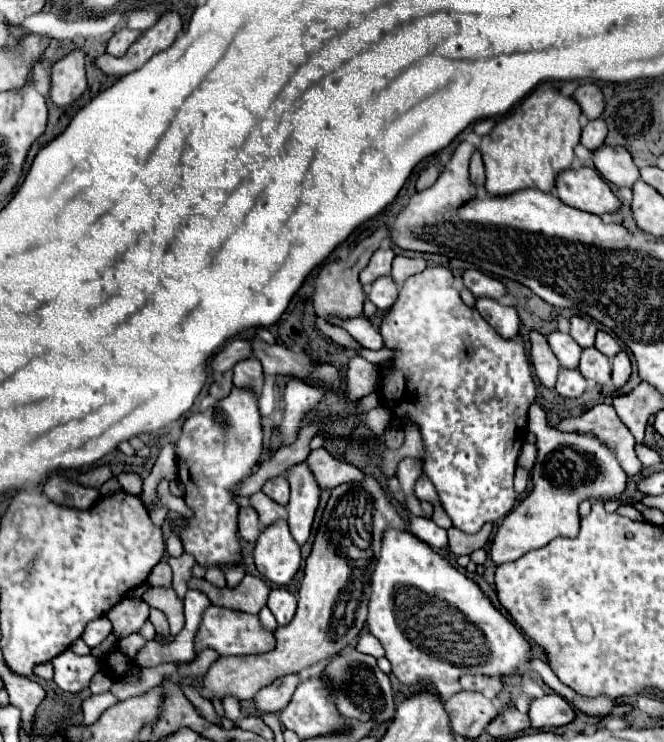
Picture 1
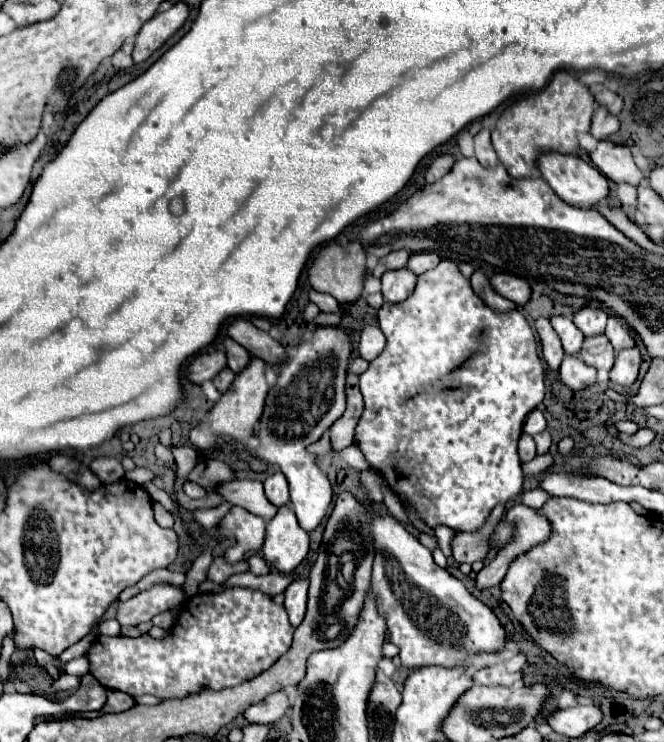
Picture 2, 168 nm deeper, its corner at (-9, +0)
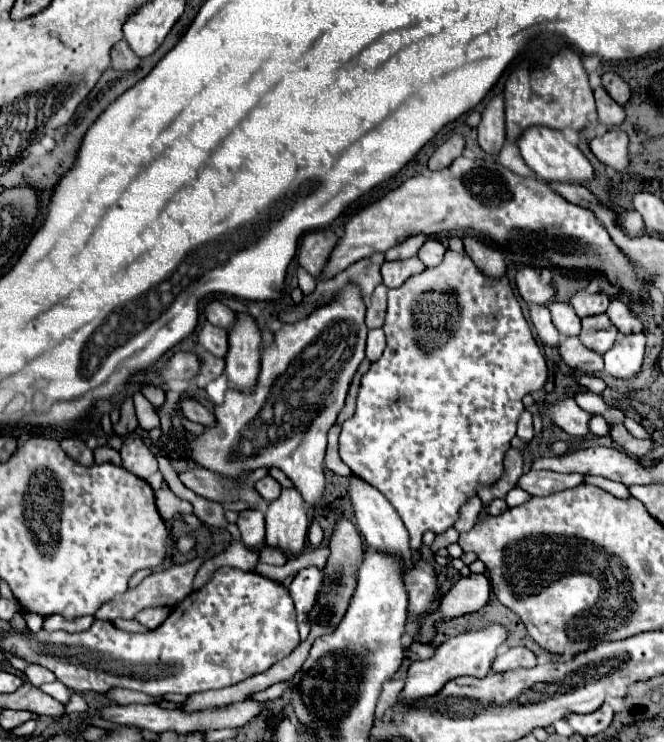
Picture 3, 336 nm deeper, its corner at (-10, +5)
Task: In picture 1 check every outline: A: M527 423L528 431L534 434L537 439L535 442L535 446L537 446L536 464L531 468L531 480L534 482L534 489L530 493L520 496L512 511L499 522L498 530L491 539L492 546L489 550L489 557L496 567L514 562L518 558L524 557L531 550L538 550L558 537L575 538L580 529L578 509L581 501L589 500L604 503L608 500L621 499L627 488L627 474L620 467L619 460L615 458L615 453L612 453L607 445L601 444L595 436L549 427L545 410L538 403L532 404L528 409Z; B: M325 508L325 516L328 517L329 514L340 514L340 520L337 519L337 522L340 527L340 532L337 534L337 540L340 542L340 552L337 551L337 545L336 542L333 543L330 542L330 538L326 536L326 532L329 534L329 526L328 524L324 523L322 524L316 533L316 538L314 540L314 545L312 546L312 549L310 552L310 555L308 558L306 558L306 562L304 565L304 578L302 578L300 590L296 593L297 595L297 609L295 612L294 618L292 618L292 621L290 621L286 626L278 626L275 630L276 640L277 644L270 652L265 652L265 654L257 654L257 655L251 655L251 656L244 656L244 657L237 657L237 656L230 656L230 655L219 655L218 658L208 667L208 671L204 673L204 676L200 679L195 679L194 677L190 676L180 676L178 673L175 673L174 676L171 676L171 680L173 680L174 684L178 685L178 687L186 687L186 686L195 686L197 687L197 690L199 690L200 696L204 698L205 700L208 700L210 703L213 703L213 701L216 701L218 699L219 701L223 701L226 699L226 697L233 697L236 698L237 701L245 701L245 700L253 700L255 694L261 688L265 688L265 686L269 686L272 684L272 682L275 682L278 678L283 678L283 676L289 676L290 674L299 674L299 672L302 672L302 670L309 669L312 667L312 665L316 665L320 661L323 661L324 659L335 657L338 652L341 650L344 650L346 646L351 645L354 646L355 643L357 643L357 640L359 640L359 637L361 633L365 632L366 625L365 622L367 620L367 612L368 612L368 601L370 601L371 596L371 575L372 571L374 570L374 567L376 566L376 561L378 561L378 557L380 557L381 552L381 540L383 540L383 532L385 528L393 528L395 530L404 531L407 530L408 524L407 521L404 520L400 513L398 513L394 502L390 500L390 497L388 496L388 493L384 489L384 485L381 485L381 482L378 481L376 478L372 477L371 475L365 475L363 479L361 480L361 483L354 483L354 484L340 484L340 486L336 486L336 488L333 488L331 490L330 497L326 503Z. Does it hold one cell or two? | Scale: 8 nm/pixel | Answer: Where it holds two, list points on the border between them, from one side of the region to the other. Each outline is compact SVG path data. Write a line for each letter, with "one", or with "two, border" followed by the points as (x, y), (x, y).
A: one
B: one

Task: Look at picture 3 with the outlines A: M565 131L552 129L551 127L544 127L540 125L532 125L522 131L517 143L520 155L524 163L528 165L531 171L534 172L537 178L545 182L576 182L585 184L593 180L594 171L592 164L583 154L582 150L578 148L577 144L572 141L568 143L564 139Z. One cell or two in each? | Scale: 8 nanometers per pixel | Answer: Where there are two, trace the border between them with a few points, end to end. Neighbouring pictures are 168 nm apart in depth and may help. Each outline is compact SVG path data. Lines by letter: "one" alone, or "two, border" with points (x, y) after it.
A: one

